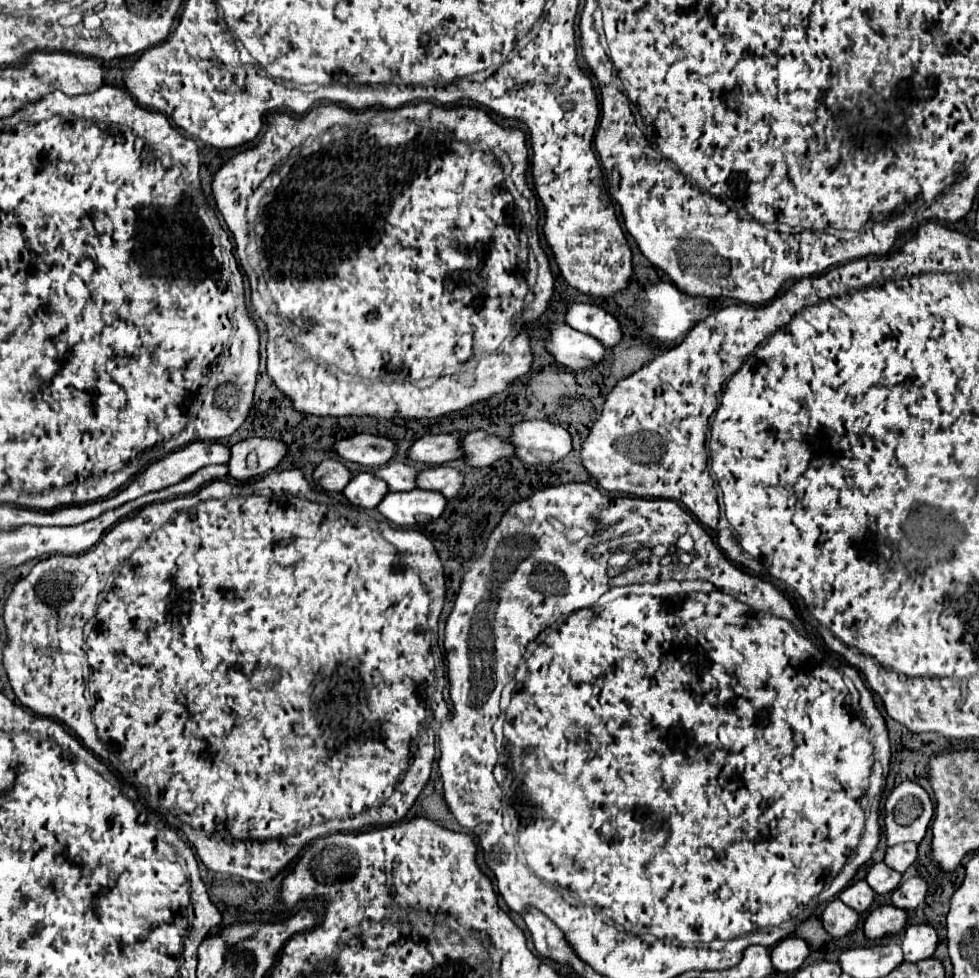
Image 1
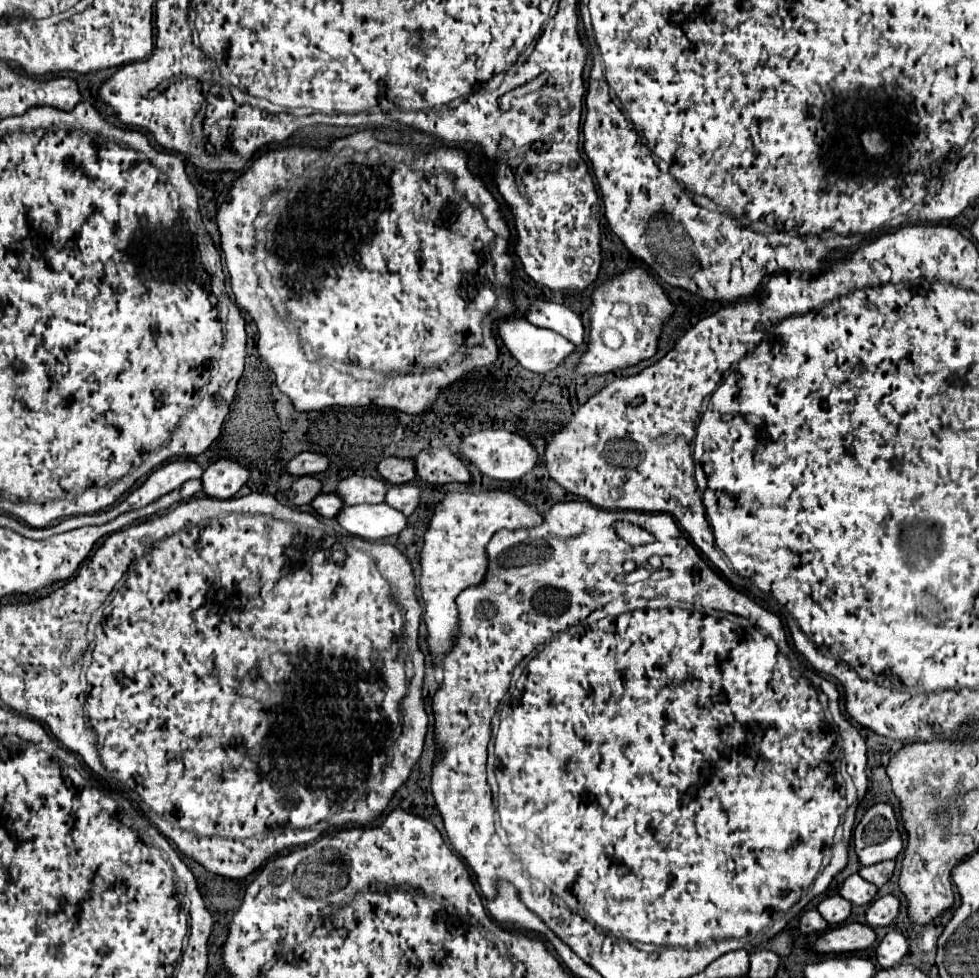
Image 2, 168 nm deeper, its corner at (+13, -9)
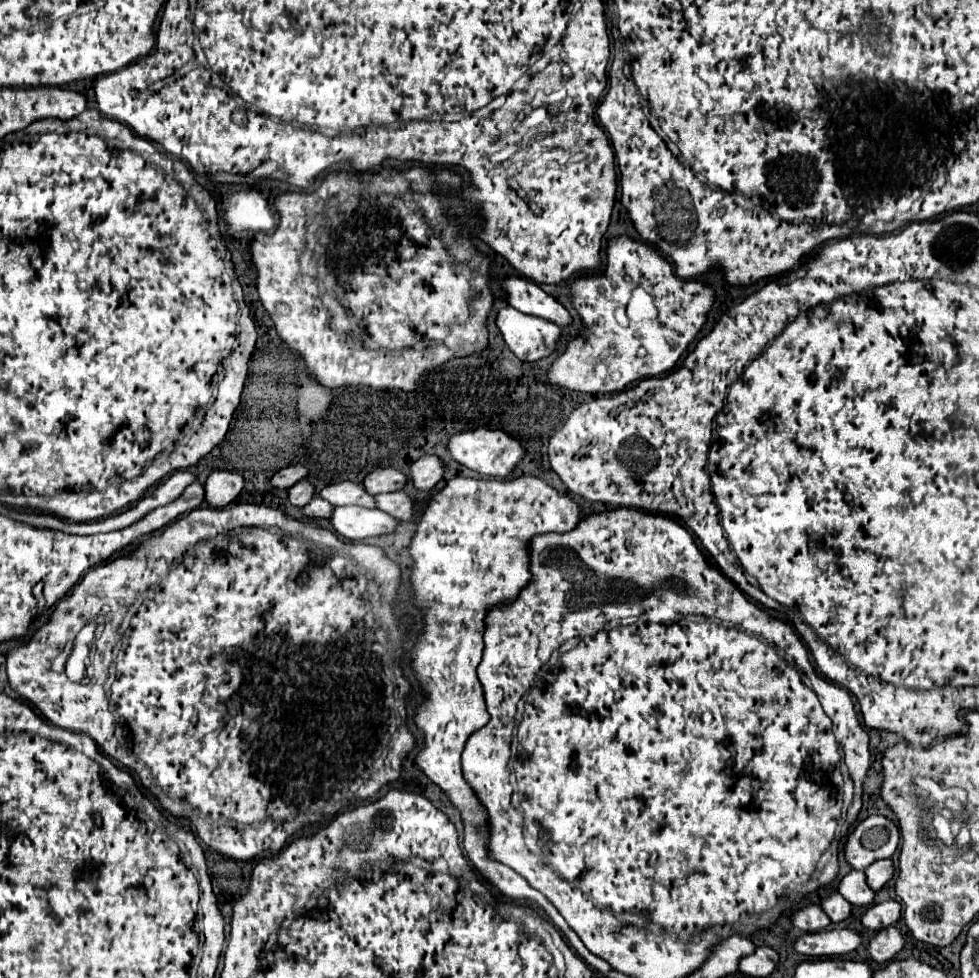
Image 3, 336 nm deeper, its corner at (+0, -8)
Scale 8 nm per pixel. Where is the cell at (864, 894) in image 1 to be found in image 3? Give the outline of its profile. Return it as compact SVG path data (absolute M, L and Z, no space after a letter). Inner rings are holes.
M834 892L834 894L830 894L830 896L826 896L826 898L822 900L822 910L826 912L826 916L828 916L832 922L842 922L842 920L846 920L846 918L850 916L852 904L850 904L842 894Z

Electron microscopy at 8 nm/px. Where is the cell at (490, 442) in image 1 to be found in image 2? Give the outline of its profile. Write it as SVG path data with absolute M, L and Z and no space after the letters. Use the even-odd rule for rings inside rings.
M423 449L415 457L417 479L423 483L449 483L449 481L469 481L469 471L463 459L453 455L449 449Z

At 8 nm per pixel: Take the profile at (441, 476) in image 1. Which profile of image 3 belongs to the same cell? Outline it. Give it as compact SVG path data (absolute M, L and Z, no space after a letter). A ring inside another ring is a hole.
M404 490L398 492L388 492L388 494L378 494L378 508L386 510L398 520L410 520L416 512L416 500L406 494Z

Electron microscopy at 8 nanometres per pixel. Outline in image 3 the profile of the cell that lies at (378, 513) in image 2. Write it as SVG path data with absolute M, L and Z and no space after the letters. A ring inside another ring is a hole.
M340 506L334 510L330 522L342 538L352 542L392 534L400 524L400 520L380 508L370 510L362 506Z

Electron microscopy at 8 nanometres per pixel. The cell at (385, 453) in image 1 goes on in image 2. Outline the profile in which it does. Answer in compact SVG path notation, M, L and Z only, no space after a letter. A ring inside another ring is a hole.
M299 453L295 455L287 465L285 471L293 477L303 477L303 475L313 475L313 473L321 473L329 467L329 461L323 455L317 453Z

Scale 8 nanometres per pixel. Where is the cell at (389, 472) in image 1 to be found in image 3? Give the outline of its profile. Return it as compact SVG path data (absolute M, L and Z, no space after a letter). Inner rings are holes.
M352 480L326 486L318 496L322 496L324 500L328 500L334 506L350 506L350 504L358 504L358 506L366 506L366 508L376 506L376 498L372 494L368 494L360 482L352 482Z

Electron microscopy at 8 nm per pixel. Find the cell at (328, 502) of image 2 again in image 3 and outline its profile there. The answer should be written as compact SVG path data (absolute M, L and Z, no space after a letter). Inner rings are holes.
M314 496L314 500L312 500L310 504L306 504L306 506L302 508L302 512L304 512L304 516L308 516L308 518L330 518L330 514L334 512L334 506L332 506L330 502L326 502L324 498Z

